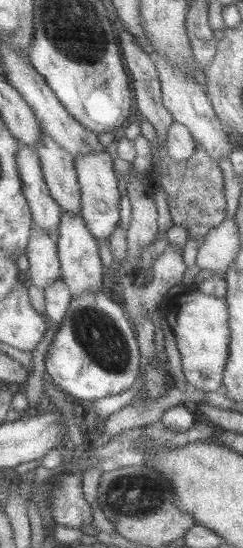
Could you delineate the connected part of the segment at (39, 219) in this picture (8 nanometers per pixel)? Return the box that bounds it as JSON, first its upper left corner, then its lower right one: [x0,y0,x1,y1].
[17,143,64,239]

